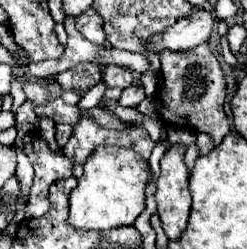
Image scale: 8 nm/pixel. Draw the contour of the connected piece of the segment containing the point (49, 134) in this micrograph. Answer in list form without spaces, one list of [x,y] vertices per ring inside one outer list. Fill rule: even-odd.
[[[42,120],[38,124],[38,134],[46,140],[46,144],[48,144],[48,148],[52,148],[52,152],[60,152],[62,150],[54,140],[54,122],[52,120]]]

